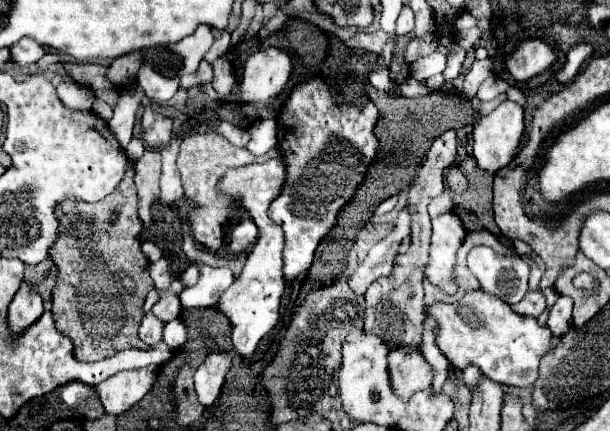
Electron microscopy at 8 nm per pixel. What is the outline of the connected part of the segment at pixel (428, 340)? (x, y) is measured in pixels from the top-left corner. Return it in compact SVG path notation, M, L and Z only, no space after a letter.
M425 318L425 338L421 344L421 354L425 356L425 360L433 366L433 382L431 382L431 392L433 394L441 394L443 392L443 384L447 380L447 372L449 372L449 362L447 358L441 354L441 350L435 344L435 332L433 332L433 322Z

